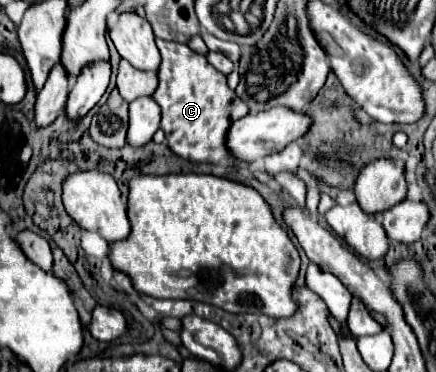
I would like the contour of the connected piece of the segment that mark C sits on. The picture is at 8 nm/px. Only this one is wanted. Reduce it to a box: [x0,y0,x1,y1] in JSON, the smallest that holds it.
[153,38,247,166]

